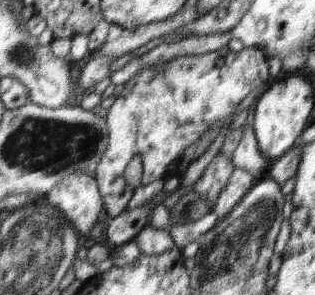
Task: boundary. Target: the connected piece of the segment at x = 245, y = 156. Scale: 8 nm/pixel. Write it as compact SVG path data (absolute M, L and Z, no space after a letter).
M245 125L239 143L231 155L232 164L252 173L254 177L267 174L271 160L265 158L259 151L257 138L253 127Z

